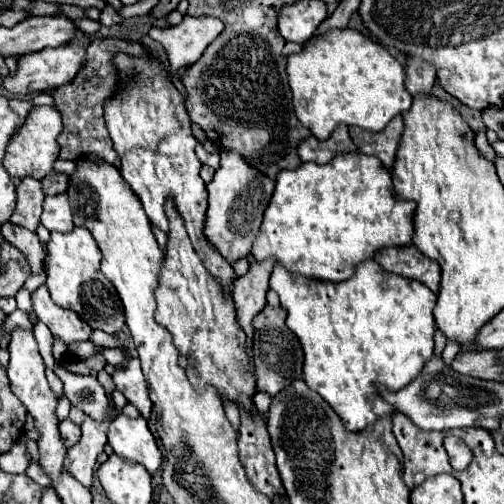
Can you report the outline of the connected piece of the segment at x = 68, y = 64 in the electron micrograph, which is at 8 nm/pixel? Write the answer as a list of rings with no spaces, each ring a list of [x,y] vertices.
[[[67,44],[59,48],[47,48],[41,52],[25,54],[19,60],[19,68],[15,76],[5,76],[3,86],[11,94],[27,94],[33,90],[55,90],[57,86],[65,86],[77,78],[77,74],[85,68],[85,46]]]

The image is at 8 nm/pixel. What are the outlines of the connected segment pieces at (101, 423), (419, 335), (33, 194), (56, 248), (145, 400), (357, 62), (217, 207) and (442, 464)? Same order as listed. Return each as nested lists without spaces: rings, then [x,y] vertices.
[[[109,400],[109,404],[109,414],[103,420],[93,420],[91,416],[85,416],[81,424],[81,440],[67,450],[67,470],[71,470],[71,474],[75,474],[75,478],[79,478],[79,482],[83,482],[83,486],[87,488],[91,486],[97,456],[107,444],[107,426],[119,416],[113,400]]]
[[[373,260],[357,264],[355,274],[349,280],[337,284],[293,276],[277,264],[271,274],[271,288],[279,294],[281,306],[287,310],[289,330],[299,338],[303,346],[303,380],[325,402],[329,402],[329,406],[337,412],[349,432],[361,432],[377,418],[383,418],[395,410],[381,398],[377,384],[383,384],[387,390],[397,392],[411,380],[415,380],[433,356],[433,308],[437,296],[417,280],[385,272]]]
[[[23,178],[17,186],[17,208],[11,214],[9,222],[23,228],[37,228],[41,210],[43,210],[45,192],[41,190],[41,182],[35,178]]]
[[[75,226],[67,234],[51,232],[51,240],[47,244],[47,258],[45,258],[47,288],[55,304],[81,314],[81,318],[93,330],[117,334],[125,324],[125,314],[113,284],[103,276],[99,268],[99,260],[101,260],[101,252],[89,230]]]
[[[133,358],[129,360],[127,368],[117,368],[113,372],[113,382],[115,386],[125,394],[125,398],[141,410],[143,418],[149,418],[151,414],[151,400],[147,394],[147,382],[143,378],[139,360]]]
[[[351,28],[331,30],[331,34],[307,42],[303,52],[289,58],[287,74],[297,118],[321,142],[339,124],[379,132],[391,118],[407,112],[413,102],[405,88],[403,66],[385,46]]]
[[[221,150],[221,166],[215,172],[211,184],[207,184],[209,194],[209,208],[207,208],[207,222],[205,234],[215,244],[215,248],[227,256],[229,262],[235,262],[249,254],[251,242],[261,226],[263,212],[273,196],[275,180],[253,168],[239,152],[235,150]]]
[[[393,414],[393,434],[403,450],[403,480],[409,488],[419,486],[423,480],[449,472],[451,466],[443,448],[447,432],[427,432],[415,426],[405,414]]]

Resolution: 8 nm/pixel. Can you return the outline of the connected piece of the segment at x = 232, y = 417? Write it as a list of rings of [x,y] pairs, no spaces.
[[[224,399],[223,405],[227,419],[229,420],[229,422],[231,422],[233,428],[235,428],[235,431],[238,434],[240,426],[240,414],[236,404]]]

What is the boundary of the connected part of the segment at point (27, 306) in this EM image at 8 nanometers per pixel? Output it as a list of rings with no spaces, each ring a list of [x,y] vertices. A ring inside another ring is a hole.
[[[21,288],[17,294],[15,294],[15,298],[17,298],[17,306],[19,306],[19,310],[23,310],[30,314],[33,311],[33,304],[31,300],[31,293],[27,292],[25,288]]]

